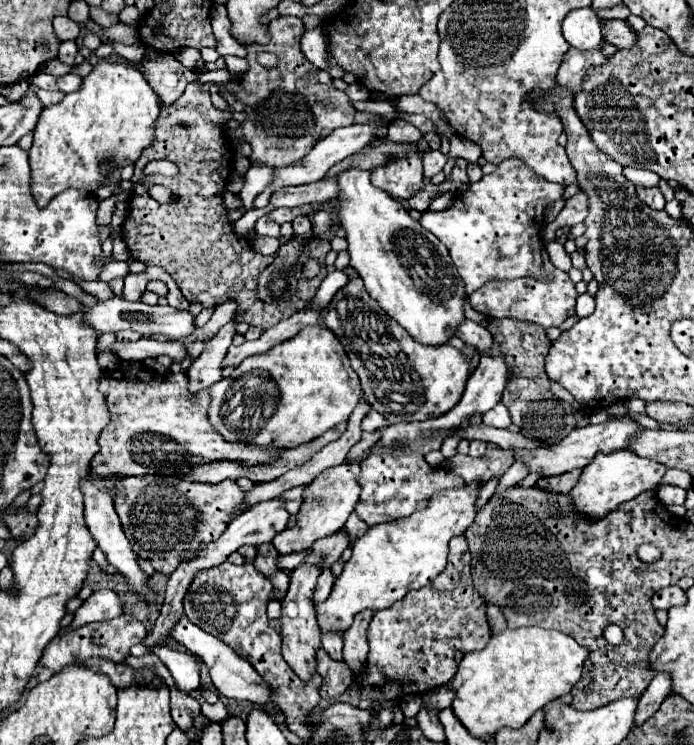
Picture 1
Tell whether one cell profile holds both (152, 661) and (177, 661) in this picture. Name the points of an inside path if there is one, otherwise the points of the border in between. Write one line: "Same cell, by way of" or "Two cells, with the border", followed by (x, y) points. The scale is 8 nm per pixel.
Two cells, with the border (130, 655), (141, 657), (151, 653), (156, 654), (170, 670), (174, 681), (176, 681), (177, 688)

